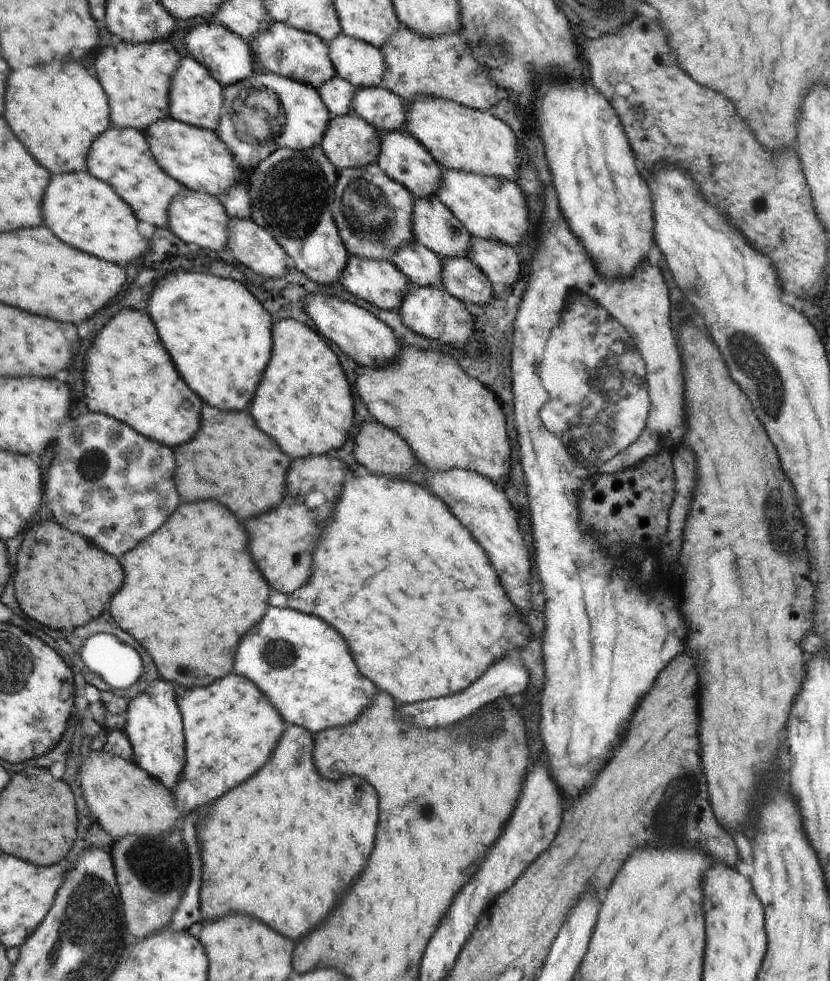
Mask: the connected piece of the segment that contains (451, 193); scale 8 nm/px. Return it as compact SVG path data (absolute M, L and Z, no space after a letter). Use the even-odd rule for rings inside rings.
M443 169L441 188L436 195L474 238L494 239L511 247L525 244L528 208L516 182L468 171Z

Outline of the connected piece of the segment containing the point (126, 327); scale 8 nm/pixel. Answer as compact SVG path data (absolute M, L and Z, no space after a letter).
M126 309L116 314L102 332L94 338L92 346L86 352L86 408L95 413L104 413L112 418L130 425L136 432L158 441L168 447L179 447L198 432L200 428L200 408L202 402L194 390L186 386L187 381L179 375L171 353L166 352L166 346L158 338L158 326L152 322L145 310Z

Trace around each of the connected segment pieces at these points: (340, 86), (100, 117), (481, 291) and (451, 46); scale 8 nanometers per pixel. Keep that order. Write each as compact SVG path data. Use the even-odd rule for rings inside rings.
M335 76L317 90L332 116L344 116L352 110L351 100L357 88L342 77Z
M70 62L70 64L66 64L64 68L60 68L60 70L58 70L54 64L48 66L48 68L44 68L44 66L22 66L20 70L14 70L12 76L10 76L10 80L8 80L8 108L6 108L4 117L10 125L12 132L19 137L19 140L28 148L28 152L30 152L31 155L35 157L35 160L43 165L48 172L56 175L76 171L86 173L88 172L87 156L90 154L91 144L94 143L94 140L96 140L98 136L103 134L103 131L108 130L108 126L110 126L111 110L108 110L109 100L106 100L106 95L107 93L104 92L103 85L98 82L97 78L92 78L88 71L80 66L80 62L78 62L78 64L76 64L76 62Z
M467 257L443 260L442 280L444 290L454 298L475 306L491 306L494 298L492 283Z
M401 25L379 49L385 60L382 86L397 94L406 106L428 95L486 113L500 101L500 88L490 82L486 68L477 63L459 33L427 37Z

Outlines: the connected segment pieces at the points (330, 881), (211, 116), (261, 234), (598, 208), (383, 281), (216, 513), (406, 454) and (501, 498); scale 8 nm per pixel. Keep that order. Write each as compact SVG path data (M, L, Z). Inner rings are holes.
M287 726L266 768L252 780L240 784L240 788L232 788L228 796L216 800L210 814L202 820L198 834L202 842L204 876L199 901L204 921L242 912L298 940L324 922L342 894L360 876L364 864L368 864L378 824L376 790L358 776L336 782L322 778L312 762L313 735L304 727Z
M192 56L184 57L179 70L175 72L171 88L171 117L174 120L201 129L216 132L223 118L223 104L226 101L225 88L215 80L210 70Z
M230 218L230 239L226 254L234 256L240 266L266 278L282 278L288 272L286 252L278 241L253 220Z
M550 78L546 86L540 84L536 94L538 98L535 98L530 111L531 120L534 120L532 125L537 128L546 148L546 160L552 174L550 182L558 192L559 206L572 234L584 245L588 256L606 277L628 277L656 245L653 200L646 181L634 165L635 155L614 107L590 80L585 79Z
M349 255L341 283L358 299L385 311L399 311L410 285L406 275L394 263L356 255Z
M212 500L182 503L180 512L176 512L160 532L154 532L148 540L137 544L128 556L122 556L122 560L128 580L124 580L120 596L112 600L112 618L122 626L122 630L138 638L156 662L162 678L173 685L196 688L210 686L230 675L240 634L264 616L270 596L270 586L248 552L246 530L234 514ZM196 514L204 520L196 520ZM232 610L234 616L230 616ZM220 618L230 620L224 622ZM212 624L232 624L236 636L212 634ZM176 630L188 632L186 640L194 640L196 646L204 648L192 660L198 676L188 676L188 668L184 666L178 666L176 670L178 648L188 650L188 642L176 642Z
M376 420L361 426L353 454L373 474L408 475L419 468L409 444L392 427Z
M450 469L444 472L426 471L424 484L426 489L441 498L450 512L472 532L472 536L486 550L492 566L496 568L496 574L500 584L504 586L508 598L520 612L528 612L530 610L530 586L532 582L530 572L532 572L532 565L534 564L532 546L528 546L526 543L526 532L522 528L522 522L518 520L518 514L514 512L514 504L512 504L510 497L504 494L505 489L496 486L489 478L466 469Z

